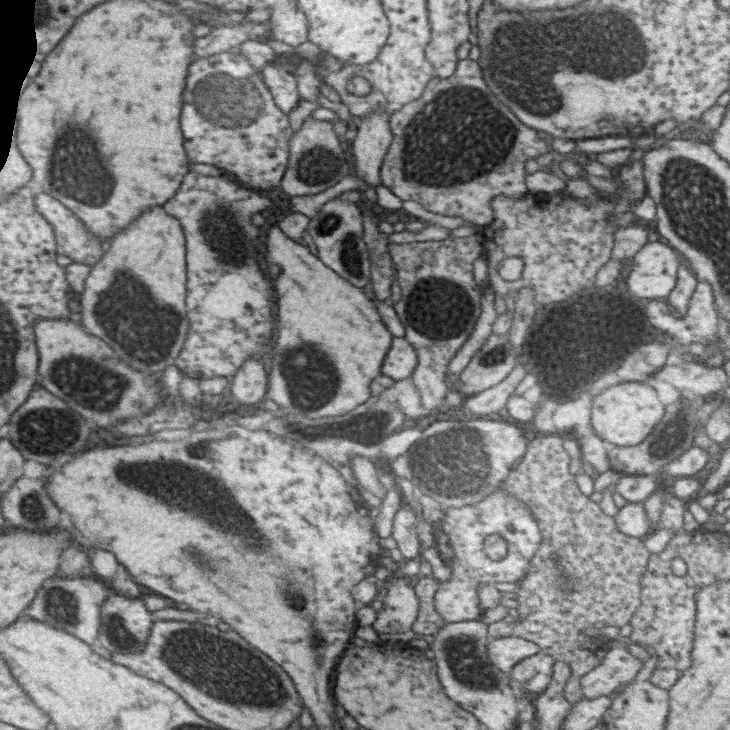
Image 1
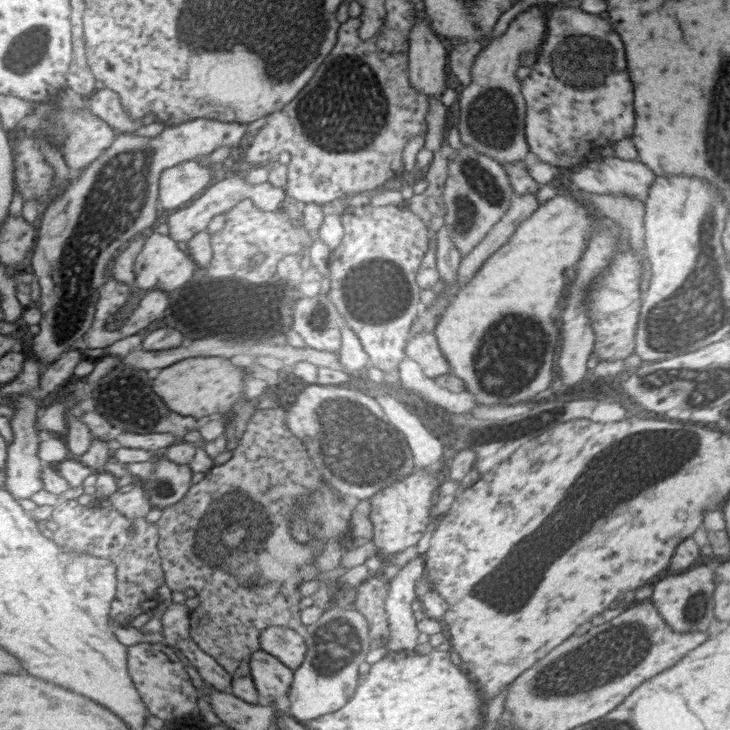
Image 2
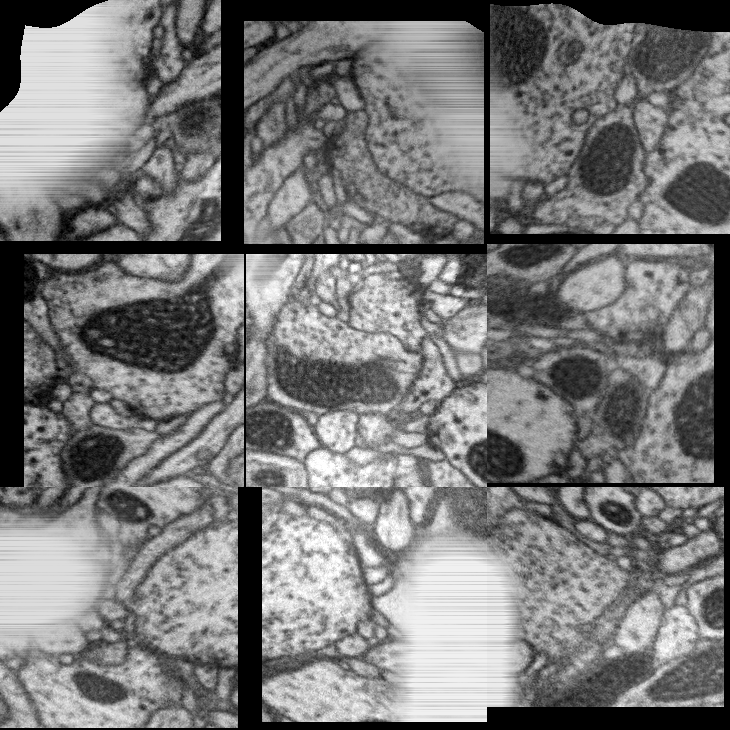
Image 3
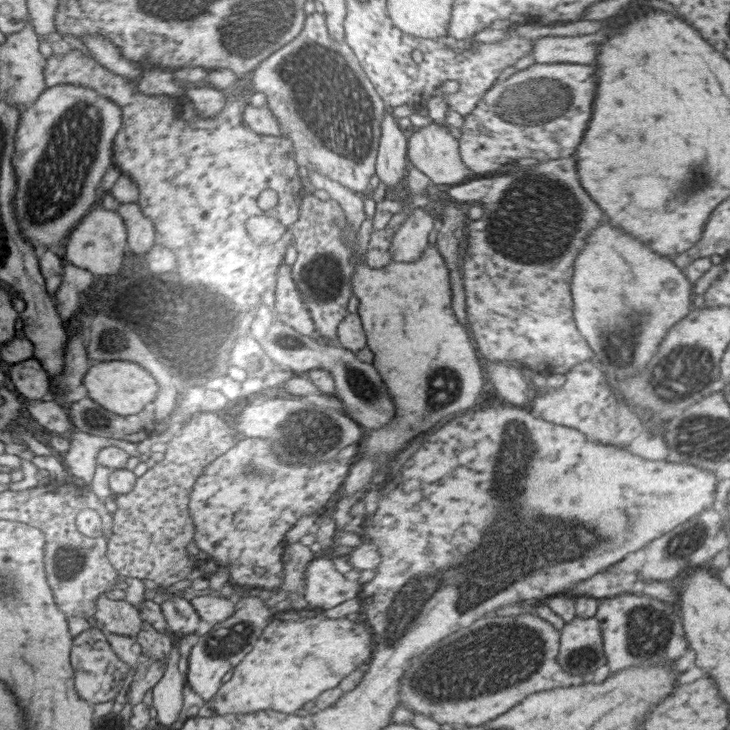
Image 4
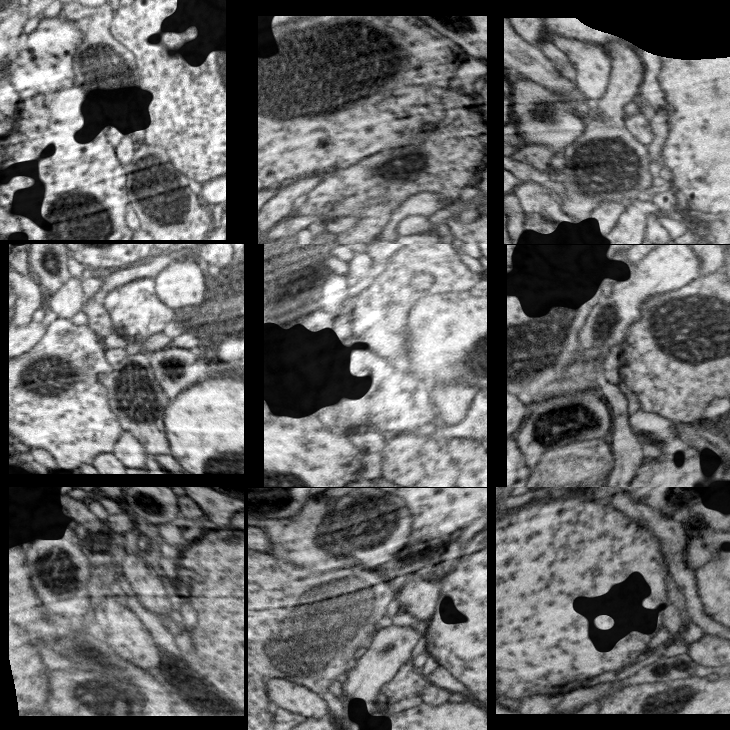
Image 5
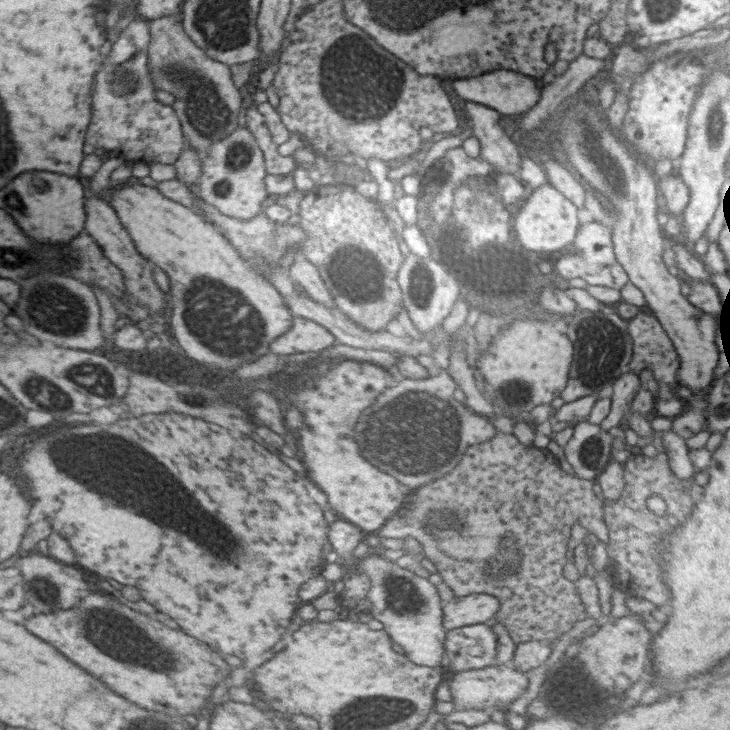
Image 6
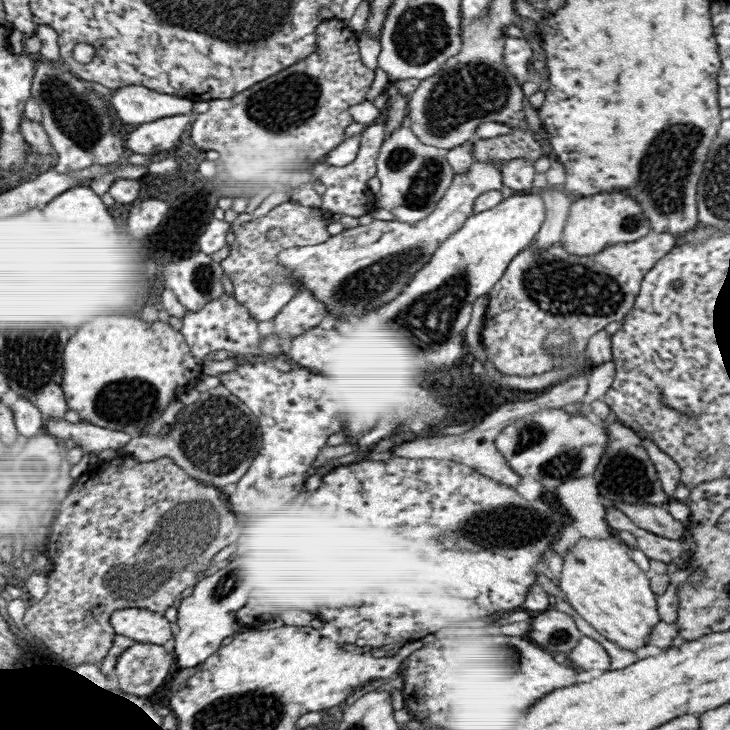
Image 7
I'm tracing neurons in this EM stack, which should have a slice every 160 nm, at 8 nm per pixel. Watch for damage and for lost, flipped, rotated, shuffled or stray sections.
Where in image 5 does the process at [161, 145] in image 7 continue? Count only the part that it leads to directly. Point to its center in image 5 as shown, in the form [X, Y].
[270, 214]

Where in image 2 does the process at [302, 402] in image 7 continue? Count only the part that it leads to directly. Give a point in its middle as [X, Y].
[399, 516]

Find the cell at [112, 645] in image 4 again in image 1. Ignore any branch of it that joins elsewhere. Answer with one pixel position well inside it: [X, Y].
[586, 715]

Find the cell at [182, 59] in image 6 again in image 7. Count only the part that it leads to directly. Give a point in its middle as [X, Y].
[473, 88]

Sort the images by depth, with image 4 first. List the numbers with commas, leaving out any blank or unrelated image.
4, 1, 2, 6, 7, 5, 3

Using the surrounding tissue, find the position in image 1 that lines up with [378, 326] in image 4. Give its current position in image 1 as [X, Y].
[376, 351]

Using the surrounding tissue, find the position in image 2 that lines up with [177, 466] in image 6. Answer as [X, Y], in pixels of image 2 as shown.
[567, 482]

